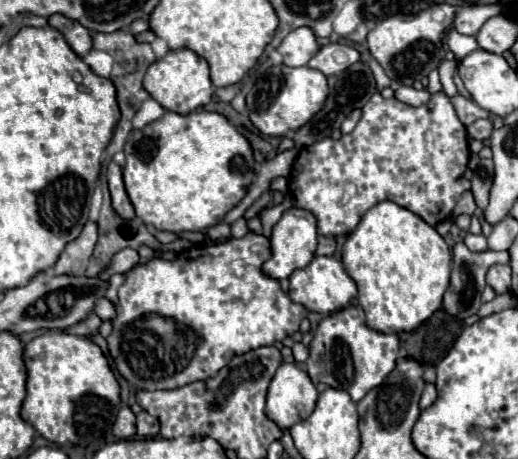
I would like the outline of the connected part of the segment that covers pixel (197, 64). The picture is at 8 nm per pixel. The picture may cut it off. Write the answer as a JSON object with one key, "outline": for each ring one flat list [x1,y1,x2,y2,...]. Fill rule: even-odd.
{"outline":[[190,49,168,51,166,57,152,63,144,77,144,89,156,99,164,109,178,115,188,115,212,101,212,83,208,75,208,63]]}

